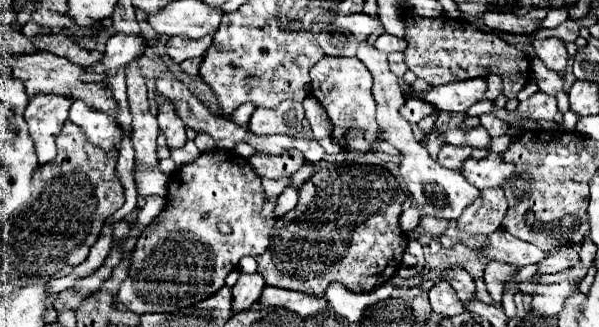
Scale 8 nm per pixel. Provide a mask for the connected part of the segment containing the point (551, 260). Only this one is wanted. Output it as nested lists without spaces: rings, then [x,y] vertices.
[[[562,249],[562,251],[556,251],[552,255],[548,255],[540,267],[538,267],[538,273],[558,273],[558,271],[566,271],[574,265],[580,263],[580,255],[572,249]]]

